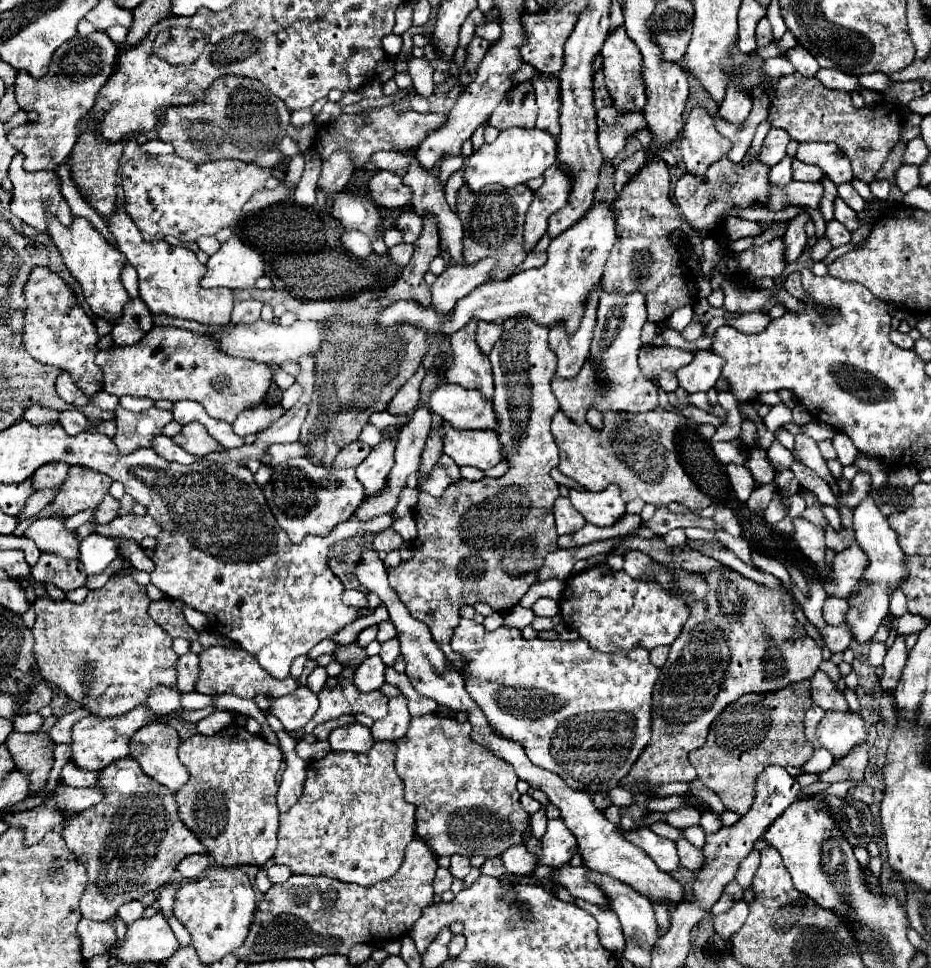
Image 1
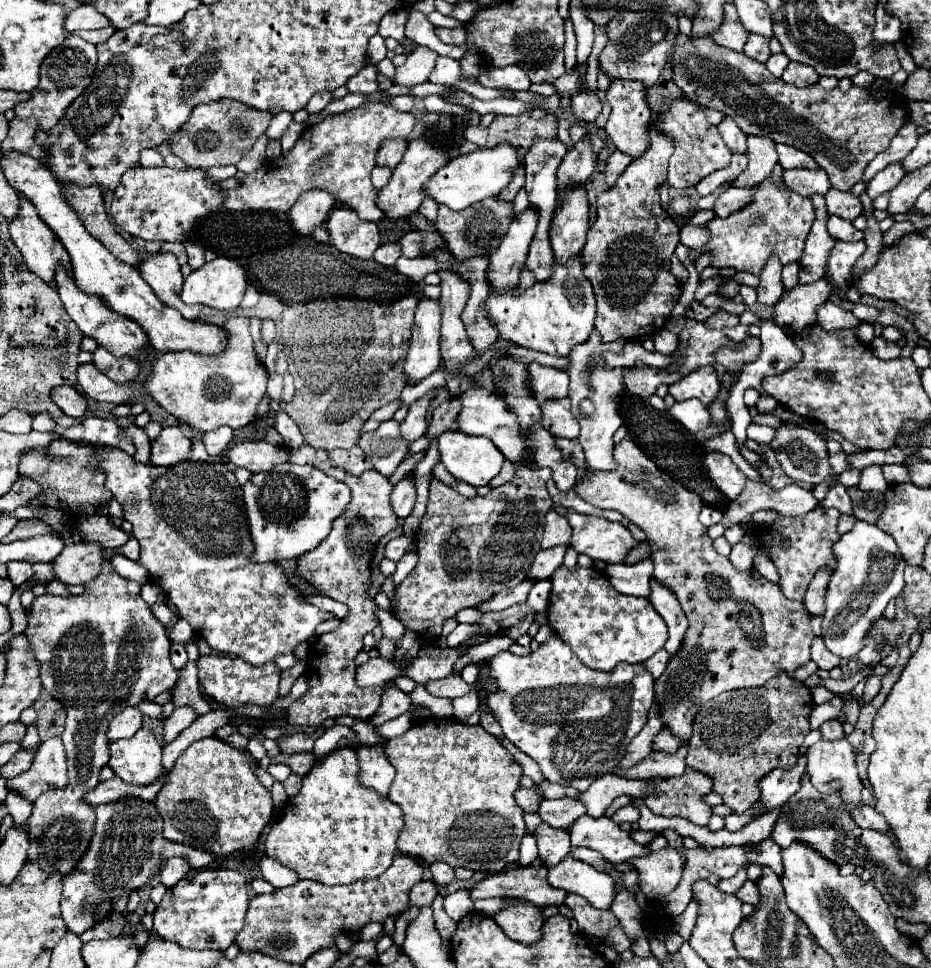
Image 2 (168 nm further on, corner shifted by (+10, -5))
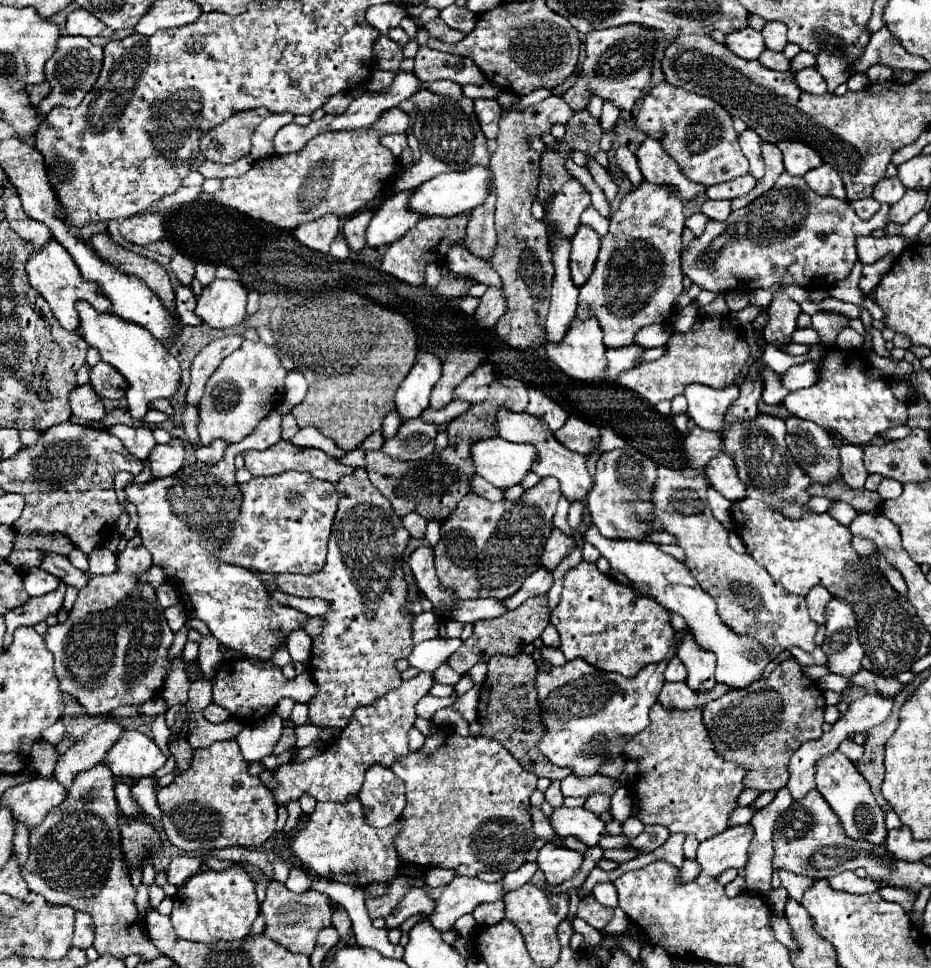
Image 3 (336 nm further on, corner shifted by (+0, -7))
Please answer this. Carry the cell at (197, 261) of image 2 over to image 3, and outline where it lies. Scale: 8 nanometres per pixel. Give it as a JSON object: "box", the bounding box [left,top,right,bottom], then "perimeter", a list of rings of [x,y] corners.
{"box":[195,262,215,284],"perimeter":[[[199,262],[197,264],[197,270],[195,270],[195,278],[201,282],[201,284],[211,284],[215,280],[215,266],[213,264],[203,264]]]}

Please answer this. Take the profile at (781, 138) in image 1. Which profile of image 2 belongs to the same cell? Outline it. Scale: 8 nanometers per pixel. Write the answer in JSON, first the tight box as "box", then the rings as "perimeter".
{"box":[733,136,777,188],"perimeter":[[[749,136],[747,140],[747,158],[749,166],[747,170],[733,180],[733,186],[737,188],[755,188],[761,184],[777,164],[777,150],[775,142],[771,138],[757,138]]]}

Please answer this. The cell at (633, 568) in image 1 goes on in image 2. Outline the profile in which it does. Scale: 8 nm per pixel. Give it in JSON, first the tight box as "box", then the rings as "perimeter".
{"box":[651,580,689,656],"perimeter":[[[651,580],[651,604],[669,626],[669,640],[665,642],[665,650],[671,656],[675,656],[679,652],[685,632],[689,628],[687,616],[681,610],[675,594],[671,590],[665,590],[659,582],[653,582],[653,580]]]}

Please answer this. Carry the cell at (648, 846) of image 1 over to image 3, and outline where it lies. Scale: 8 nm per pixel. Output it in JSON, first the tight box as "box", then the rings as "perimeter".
{"box":[551,808,607,846],"perimeter":[[[557,808],[551,814],[551,826],[553,830],[565,838],[565,836],[575,836],[587,846],[597,846],[601,838],[607,836],[607,824],[595,816],[593,812],[585,808]]]}

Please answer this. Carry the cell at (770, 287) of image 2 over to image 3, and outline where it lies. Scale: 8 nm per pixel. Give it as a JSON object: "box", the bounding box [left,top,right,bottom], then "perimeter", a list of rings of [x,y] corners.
{"box":[763,284,801,346],"perimeter":[[[781,284],[773,292],[773,302],[767,308],[769,310],[769,322],[767,322],[765,330],[763,330],[765,340],[775,344],[775,346],[781,346],[781,344],[791,340],[791,332],[797,328],[795,326],[797,314],[801,312],[799,304],[787,296],[785,288],[787,286]]]}

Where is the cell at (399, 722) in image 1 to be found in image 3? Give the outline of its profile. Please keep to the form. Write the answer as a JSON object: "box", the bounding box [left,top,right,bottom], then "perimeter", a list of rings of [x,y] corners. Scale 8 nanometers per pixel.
{"box":[359,764,405,828],"perimeter":[[[373,764],[365,772],[359,798],[371,824],[381,828],[401,816],[405,808],[405,784],[387,766]]]}

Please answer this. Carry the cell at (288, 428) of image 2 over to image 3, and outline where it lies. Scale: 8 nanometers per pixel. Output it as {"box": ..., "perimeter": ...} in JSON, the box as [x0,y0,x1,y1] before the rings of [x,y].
{"box":[337,448,365,468],"perimeter":[[[357,448],[357,450],[353,450],[353,452],[349,452],[349,454],[341,456],[341,458],[337,458],[337,462],[345,464],[345,466],[363,466],[365,468],[365,464],[363,464],[363,450],[361,448]]]}

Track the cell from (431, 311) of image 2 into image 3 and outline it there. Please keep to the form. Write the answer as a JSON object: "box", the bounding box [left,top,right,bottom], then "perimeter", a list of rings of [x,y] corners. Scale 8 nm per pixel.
{"box":[395,352,443,420],"perimeter":[[[419,352],[409,374],[395,394],[395,406],[401,420],[417,418],[429,406],[429,394],[441,376],[443,362],[429,352]]]}

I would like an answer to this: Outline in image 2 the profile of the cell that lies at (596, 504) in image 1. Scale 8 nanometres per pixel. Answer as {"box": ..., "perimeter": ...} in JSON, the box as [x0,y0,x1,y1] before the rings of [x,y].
{"box":[569,510,639,564],"perimeter":[[[569,510],[569,526],[573,528],[571,548],[605,564],[625,564],[627,554],[639,546],[627,528],[619,522],[579,514]]]}

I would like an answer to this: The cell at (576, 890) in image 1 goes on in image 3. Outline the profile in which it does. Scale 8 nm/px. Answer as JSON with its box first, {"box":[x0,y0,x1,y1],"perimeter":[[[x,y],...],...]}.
{"box":[427,876,503,932],"perimeter":[[[457,876],[453,878],[441,898],[437,898],[437,908],[427,920],[441,932],[453,928],[453,922],[463,916],[471,914],[479,904],[495,902],[503,898],[503,880],[487,884],[481,882],[479,878],[469,878],[469,876]]]}

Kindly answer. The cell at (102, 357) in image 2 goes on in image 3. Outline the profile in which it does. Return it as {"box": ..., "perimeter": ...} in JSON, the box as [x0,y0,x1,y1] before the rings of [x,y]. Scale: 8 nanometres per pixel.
{"box":[91,362,127,400],"perimeter":[[[99,362],[91,368],[91,386],[103,398],[117,400],[127,394],[127,380],[107,362]]]}

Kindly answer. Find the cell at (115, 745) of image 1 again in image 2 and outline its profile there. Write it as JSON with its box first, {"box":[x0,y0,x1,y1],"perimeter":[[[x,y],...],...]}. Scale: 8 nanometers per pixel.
{"box":[7,736,67,802],"perimeter":[[[55,736],[43,742],[43,748],[39,748],[39,752],[35,754],[29,772],[23,772],[7,780],[7,790],[17,792],[29,802],[35,802],[43,792],[61,788],[65,786],[65,782],[67,782],[65,750],[61,746],[61,738]]]}

